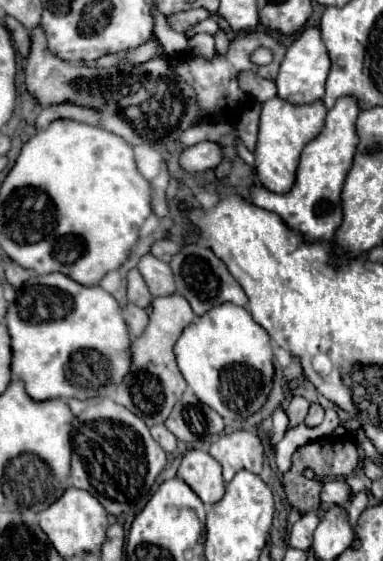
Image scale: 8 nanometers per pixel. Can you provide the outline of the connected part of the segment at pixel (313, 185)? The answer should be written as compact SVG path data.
M340 97L336 105L328 111L324 129L302 149L300 165L296 169L296 181L292 189L286 193L274 193L264 185L256 183L250 191L250 203L280 215L286 227L290 227L294 233L300 233L304 241L310 241L310 243L332 241L342 221L340 191L342 191L346 173L352 165L354 149L358 143L356 127L354 127L358 113L360 109L354 97Z

